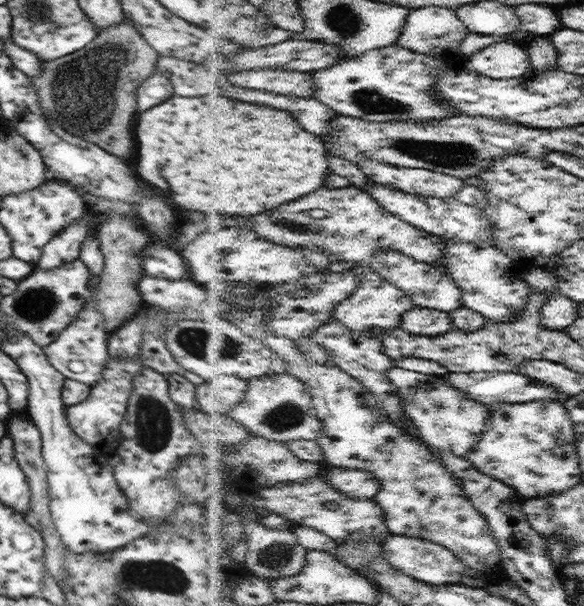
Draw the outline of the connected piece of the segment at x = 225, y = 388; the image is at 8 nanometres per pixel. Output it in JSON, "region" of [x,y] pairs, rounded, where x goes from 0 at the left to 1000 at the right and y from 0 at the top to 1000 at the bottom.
{"region":[[[361,619],[354,627],[337,629],[334,668],[344,678],[365,685],[394,685],[425,652],[428,629],[411,620]]]}

